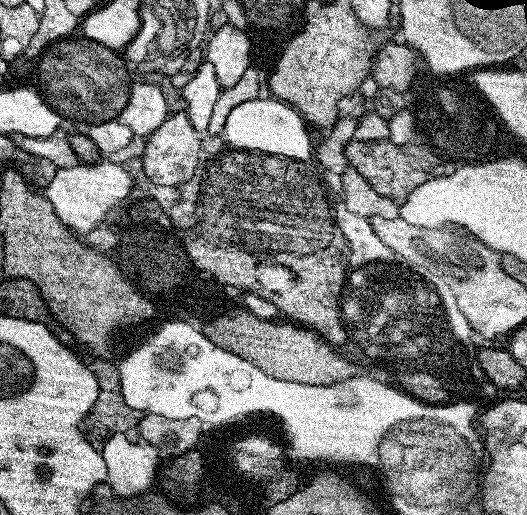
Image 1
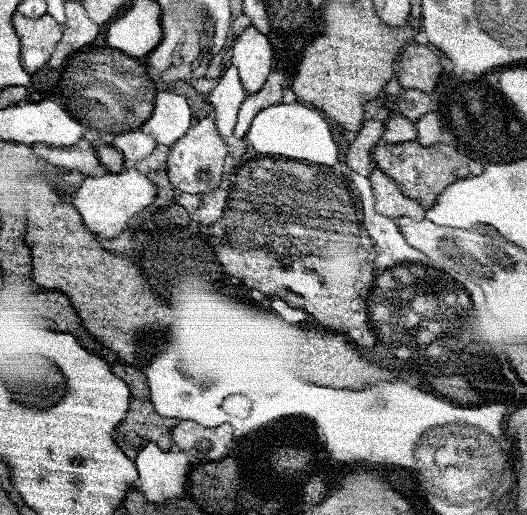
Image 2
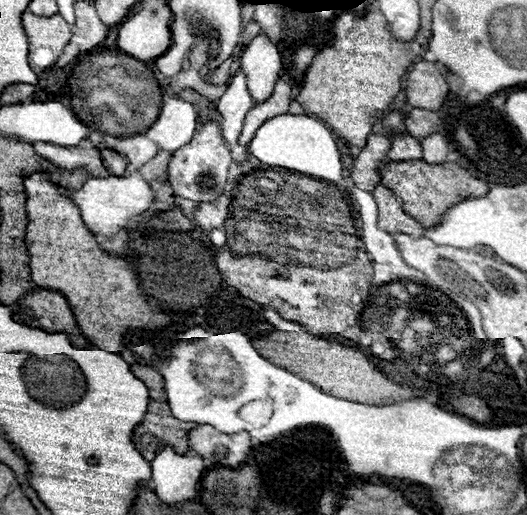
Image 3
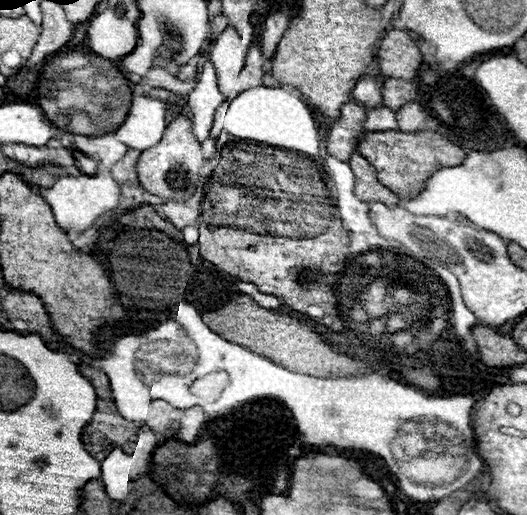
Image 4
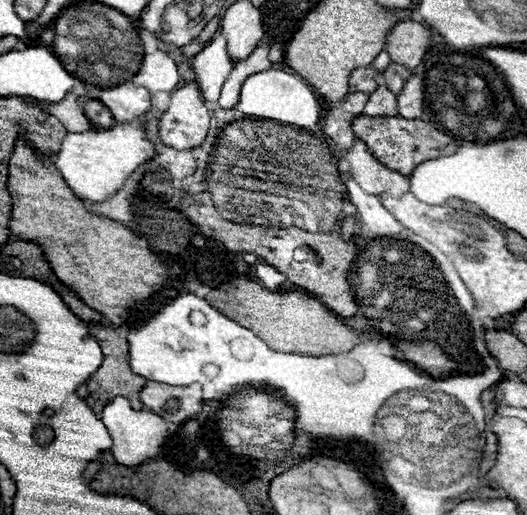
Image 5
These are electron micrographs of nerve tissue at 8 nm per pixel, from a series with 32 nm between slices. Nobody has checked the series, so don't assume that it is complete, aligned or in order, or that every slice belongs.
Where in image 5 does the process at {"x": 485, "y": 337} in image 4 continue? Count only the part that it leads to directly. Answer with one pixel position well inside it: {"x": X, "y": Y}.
{"x": 511, "y": 355}

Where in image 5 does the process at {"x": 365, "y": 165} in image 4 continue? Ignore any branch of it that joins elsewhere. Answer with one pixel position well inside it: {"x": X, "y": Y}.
{"x": 374, "y": 178}

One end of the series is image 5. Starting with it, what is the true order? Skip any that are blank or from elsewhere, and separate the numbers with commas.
5, 1, 2, 3, 4

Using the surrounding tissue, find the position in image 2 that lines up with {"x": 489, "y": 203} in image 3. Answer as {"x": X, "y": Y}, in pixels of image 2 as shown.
{"x": 488, "y": 182}

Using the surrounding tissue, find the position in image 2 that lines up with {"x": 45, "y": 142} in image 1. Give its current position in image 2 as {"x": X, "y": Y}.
{"x": 70, "y": 152}

